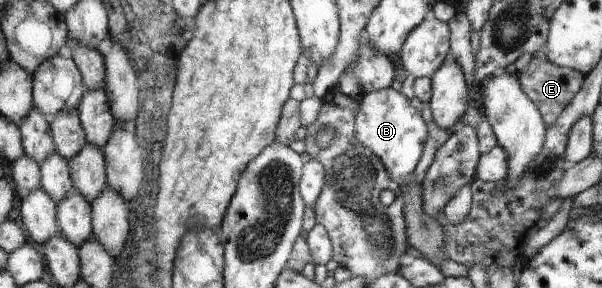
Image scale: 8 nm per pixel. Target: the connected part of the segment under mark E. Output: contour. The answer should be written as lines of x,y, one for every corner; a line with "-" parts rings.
541,46
528,65
527,70
518,72
517,78
521,82
521,88
523,92
527,93
527,96
533,101
533,104
537,106
539,112
542,113
543,122
546,124
546,130
549,130
557,120
559,116
563,114
566,107
570,106
573,102
574,96
582,90
582,84
585,82
585,74
575,69
567,67
561,67
557,64
553,64
551,60
547,60
547,54
545,54
545,46

